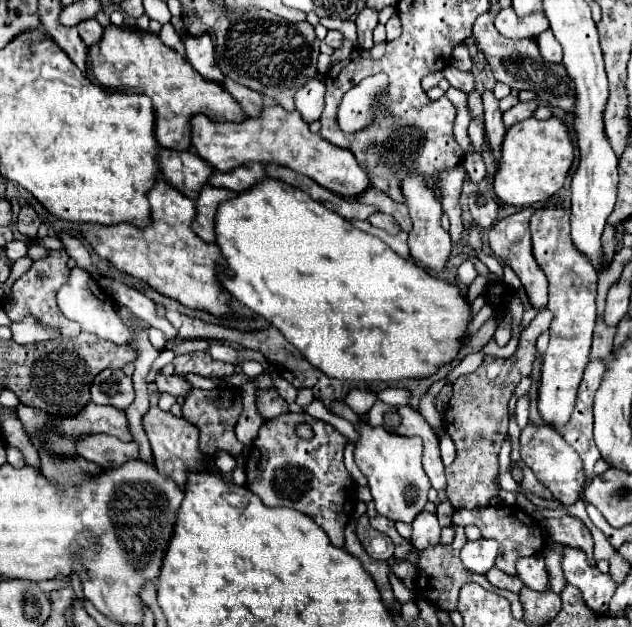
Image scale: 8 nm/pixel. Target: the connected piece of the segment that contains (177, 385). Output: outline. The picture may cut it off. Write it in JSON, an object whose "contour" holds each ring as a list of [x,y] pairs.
{"contour":[[[163,373],[157,375],[155,387],[157,387],[161,393],[169,393],[169,395],[175,395],[175,397],[187,397],[187,393],[193,389],[183,377],[177,377],[177,375],[167,377],[167,375],[163,375]]]}

